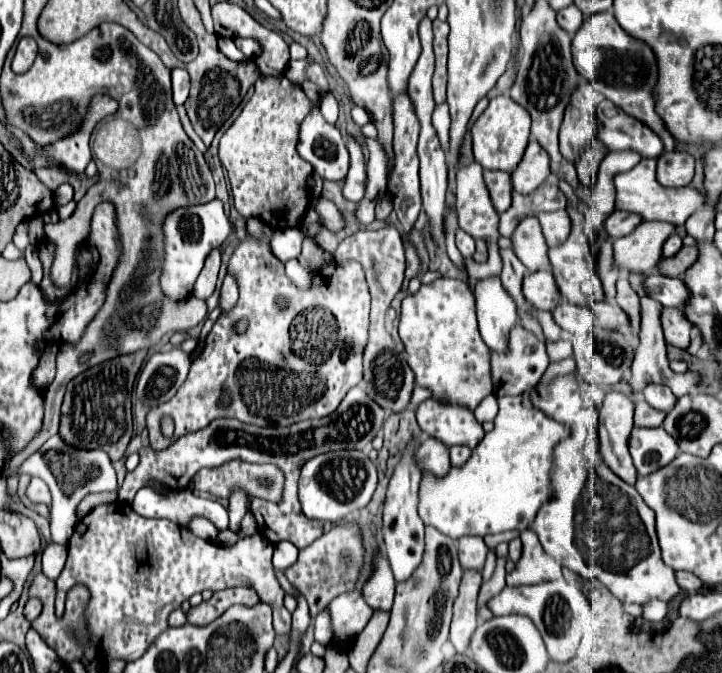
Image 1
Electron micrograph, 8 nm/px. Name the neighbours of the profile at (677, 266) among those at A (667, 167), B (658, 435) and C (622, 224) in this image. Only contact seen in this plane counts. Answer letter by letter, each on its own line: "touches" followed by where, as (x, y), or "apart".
A: apart
B: apart
C: apart

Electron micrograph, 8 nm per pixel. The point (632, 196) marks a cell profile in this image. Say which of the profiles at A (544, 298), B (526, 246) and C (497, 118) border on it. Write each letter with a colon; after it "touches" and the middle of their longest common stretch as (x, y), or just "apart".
A: apart
B: apart
C: apart

